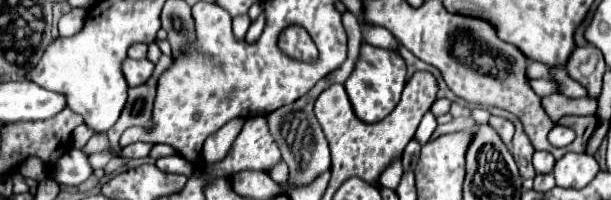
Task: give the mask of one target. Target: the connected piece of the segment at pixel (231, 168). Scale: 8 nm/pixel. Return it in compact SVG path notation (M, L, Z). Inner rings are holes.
M266 116L248 118L244 122L244 128L240 136L236 138L230 154L218 162L218 164L206 164L202 162L200 168L206 168L206 172L214 178L218 176L234 176L242 170L262 170L268 172L272 164L281 160L281 152L272 138Z

